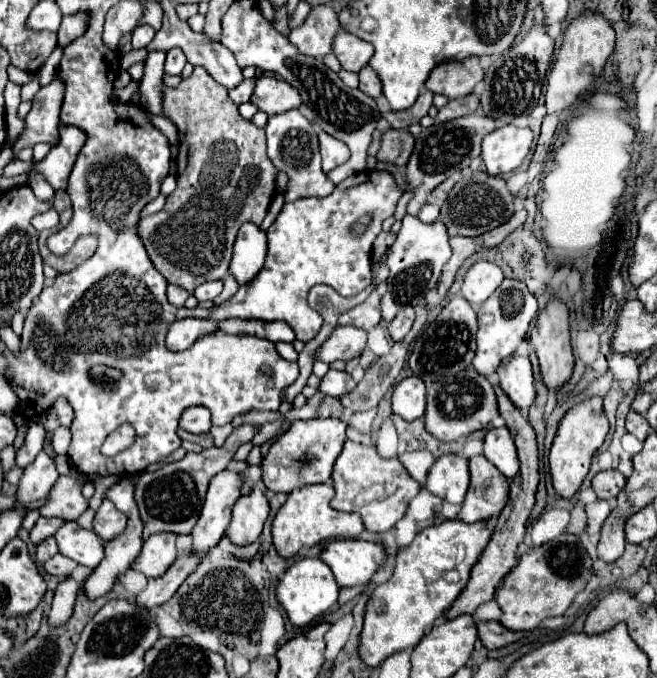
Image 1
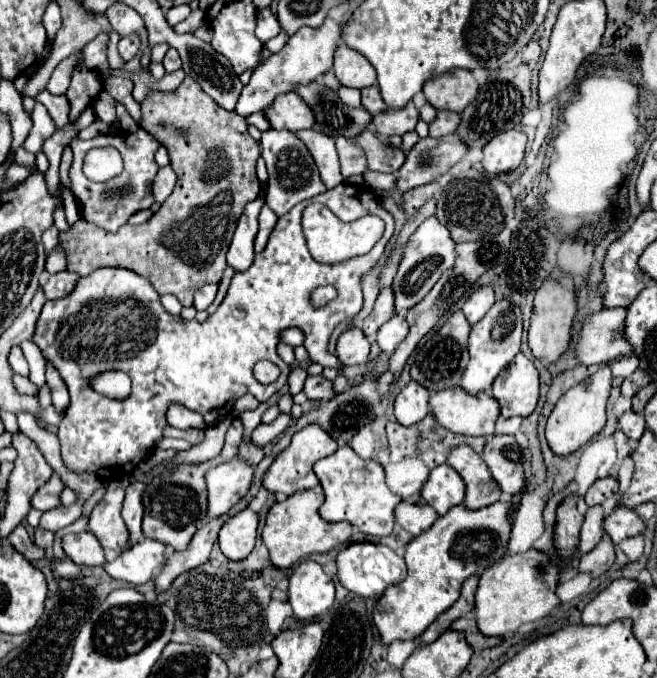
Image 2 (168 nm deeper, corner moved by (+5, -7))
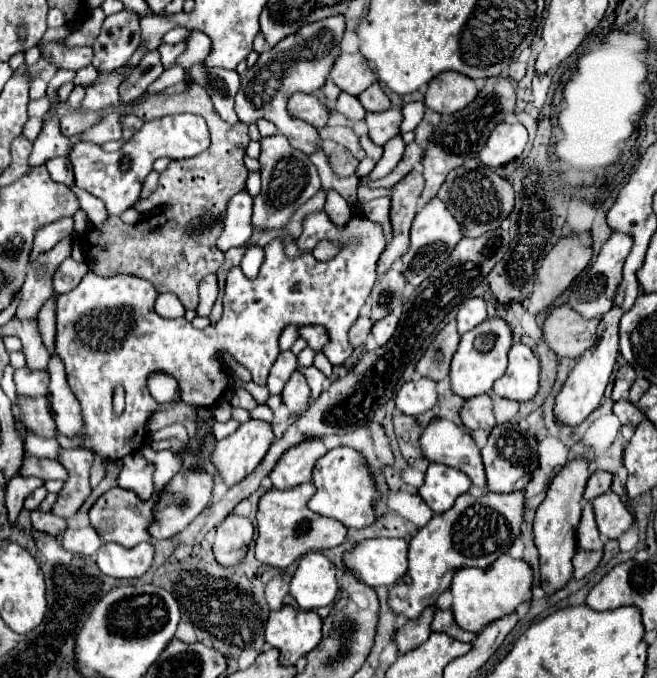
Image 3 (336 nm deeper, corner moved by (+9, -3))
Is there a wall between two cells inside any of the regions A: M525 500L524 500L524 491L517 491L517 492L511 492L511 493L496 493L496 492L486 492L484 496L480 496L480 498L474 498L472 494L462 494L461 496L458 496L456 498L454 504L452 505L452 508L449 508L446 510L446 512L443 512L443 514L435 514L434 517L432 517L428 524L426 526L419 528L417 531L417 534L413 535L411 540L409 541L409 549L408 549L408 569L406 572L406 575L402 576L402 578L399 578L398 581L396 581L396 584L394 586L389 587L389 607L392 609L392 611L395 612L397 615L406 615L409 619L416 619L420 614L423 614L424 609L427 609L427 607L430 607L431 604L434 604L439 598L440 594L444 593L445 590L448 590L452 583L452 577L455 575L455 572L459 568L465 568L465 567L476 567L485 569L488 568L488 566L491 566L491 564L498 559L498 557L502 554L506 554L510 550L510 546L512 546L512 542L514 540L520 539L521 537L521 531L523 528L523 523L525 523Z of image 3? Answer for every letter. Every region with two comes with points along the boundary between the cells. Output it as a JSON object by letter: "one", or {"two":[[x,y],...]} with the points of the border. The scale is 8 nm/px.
{"A":"one"}

